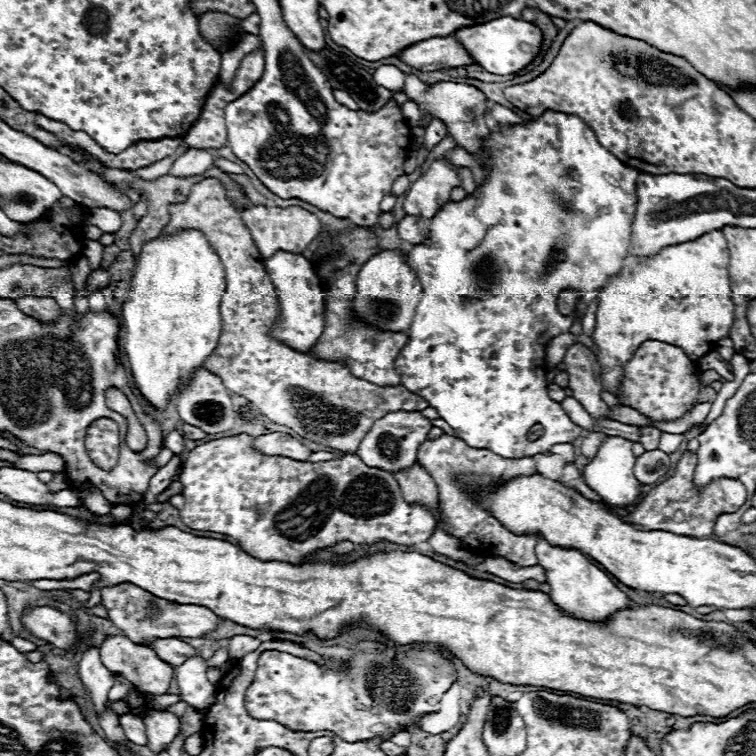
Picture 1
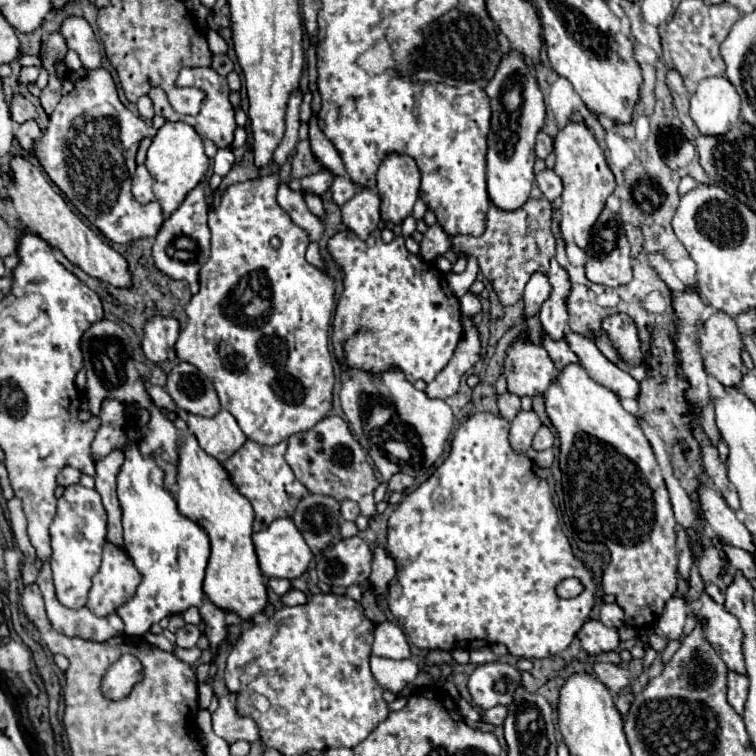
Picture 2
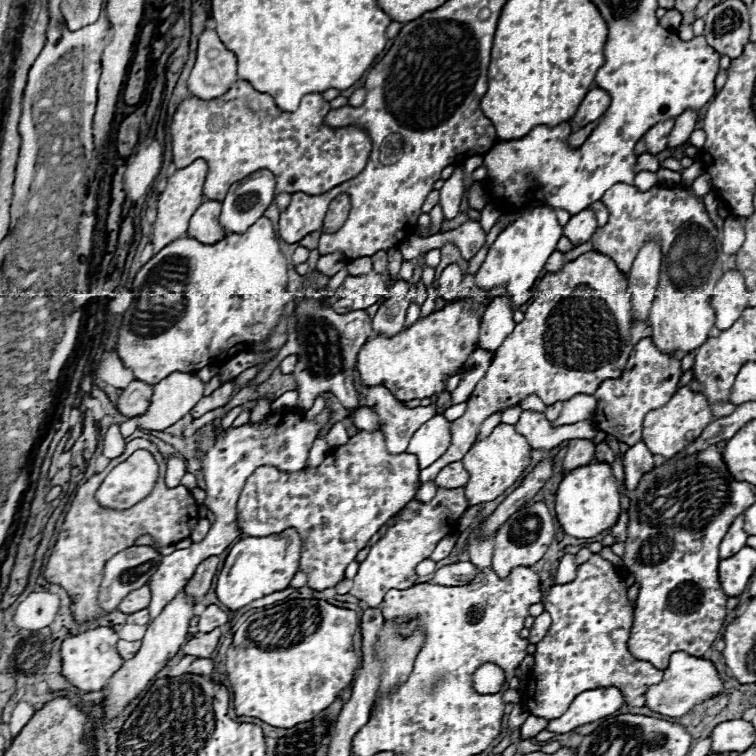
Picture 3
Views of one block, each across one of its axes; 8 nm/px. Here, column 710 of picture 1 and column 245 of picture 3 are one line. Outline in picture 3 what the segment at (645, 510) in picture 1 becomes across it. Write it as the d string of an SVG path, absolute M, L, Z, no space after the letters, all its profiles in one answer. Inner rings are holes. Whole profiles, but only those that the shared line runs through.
M358 432L356 436L352 436L348 440L348 444L336 448L334 452L330 452L326 456L326 460L318 466L318 468L304 468L296 474L288 474L288 472L280 472L278 468L274 466L260 466L244 484L244 490L238 498L238 524L244 532L244 536L268 536L268 534L276 534L280 530L286 530L286 528L296 528L300 538L302 538L302 558L300 558L300 570L304 570L308 574L308 586L314 588L314 590L326 590L326 588L334 588L336 584L340 584L344 580L344 570L346 566L356 558L356 554L368 544L368 540L396 514L400 512L414 496L416 496L416 490L420 486L420 466L416 466L416 456L414 454L388 454L386 452L386 444L384 444L384 436L382 432Z

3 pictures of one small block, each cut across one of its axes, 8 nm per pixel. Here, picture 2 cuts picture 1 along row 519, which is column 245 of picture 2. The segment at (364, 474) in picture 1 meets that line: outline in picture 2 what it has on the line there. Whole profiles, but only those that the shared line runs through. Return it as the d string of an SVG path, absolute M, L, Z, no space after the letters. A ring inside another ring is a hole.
M276 172L272 174L264 174L256 180L248 180L248 182L238 182L232 184L226 192L226 196L222 198L222 202L216 208L210 208L208 212L208 226L212 230L212 252L210 252L210 260L202 266L200 270L200 288L196 294L192 294L190 302L186 304L186 314L188 314L188 324L182 328L180 338L176 342L176 354L180 362L188 362L194 364L216 388L220 404L224 410L228 410L240 424L242 432L264 446L276 446L284 440L288 440L292 434L300 434L300 432L308 432L312 430L320 420L324 420L328 416L328 412L332 410L332 390L334 390L334 358L330 354L330 322L332 322L332 310L334 310L334 292L336 292L336 282L332 276L320 272L318 268L314 268L312 264L308 264L306 260L306 248L310 244L308 234L296 226L290 218L290 214L278 206L276 202L276 192L280 186L280 176ZM270 238L278 238L280 246L274 248L270 244Z

